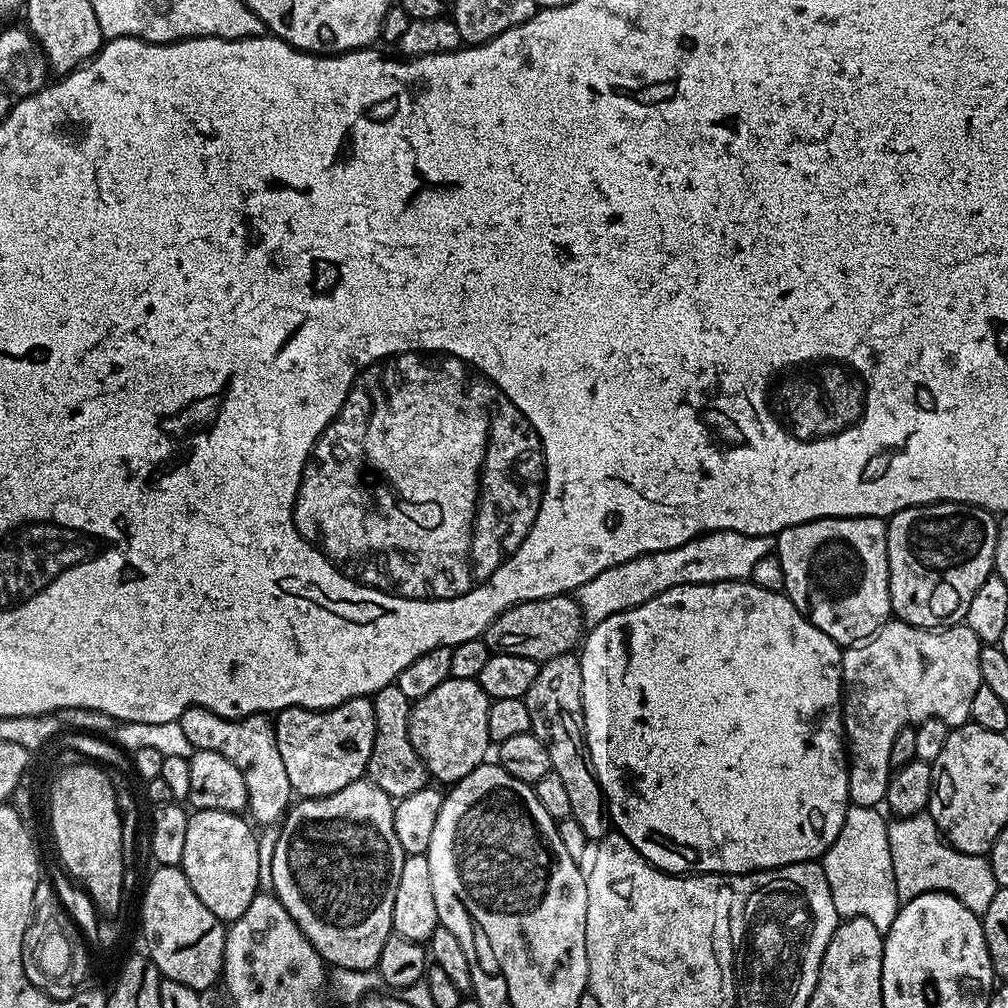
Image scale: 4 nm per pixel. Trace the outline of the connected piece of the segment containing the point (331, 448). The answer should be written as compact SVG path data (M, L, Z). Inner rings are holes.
M413 350L398 352L387 360L379 360L357 376L342 410L320 435L320 440L312 451L312 459L304 467L296 505L292 511L292 522L308 541L330 557L345 576L351 576L368 588L377 588L379 592L407 600L449 600L479 586L486 578L490 578L490 574L494 574L494 570L498 570L505 558L518 550L538 514L543 496L544 447L533 430L532 423L517 410L514 402L506 398L497 384L493 384L458 357Z

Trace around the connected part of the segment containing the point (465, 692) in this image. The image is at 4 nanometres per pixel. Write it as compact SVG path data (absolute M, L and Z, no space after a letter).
M451 675L438 686L434 686L434 690L426 694L426 698L413 703L410 714L410 742L414 750L418 750L433 781L441 780L436 782L444 786L454 785L489 759L488 748L490 749L492 744L488 728L491 705L492 701L489 700L486 690L482 690L479 679L454 678Z

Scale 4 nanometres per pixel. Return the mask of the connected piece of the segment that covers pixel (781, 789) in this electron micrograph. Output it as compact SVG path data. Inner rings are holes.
M748 580L674 586L630 610L591 625L578 655L582 666L584 742L588 759L604 792L604 802L615 831L622 833L642 858L663 872L725 872L733 876L807 860L819 861L830 850L850 807L850 756L844 735L840 674L842 648L822 634L822 630L818 630L818 626L814 626L803 612L799 612L784 592L762 590L762 586Z

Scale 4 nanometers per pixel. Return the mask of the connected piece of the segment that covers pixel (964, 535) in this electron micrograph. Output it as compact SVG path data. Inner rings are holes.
M940 502L939 504L919 504L913 508L896 512L893 516L887 517L886 523L888 525L886 550L888 551L888 581L890 582L892 616L915 628L930 628L933 630L939 630L961 623L966 614L966 610L970 610L970 601L974 598L978 586L982 586L982 582L986 582L986 578L993 575L994 561L996 559L996 534L998 531L997 517L993 513L986 511L986 509L979 508L973 504Z

